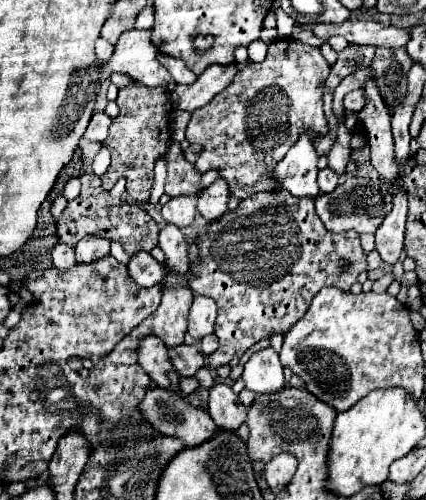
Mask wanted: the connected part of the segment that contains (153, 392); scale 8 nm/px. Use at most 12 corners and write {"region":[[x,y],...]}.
{"region":[[151,384],[139,412],[159,434],[205,442],[217,430],[207,410]]}

